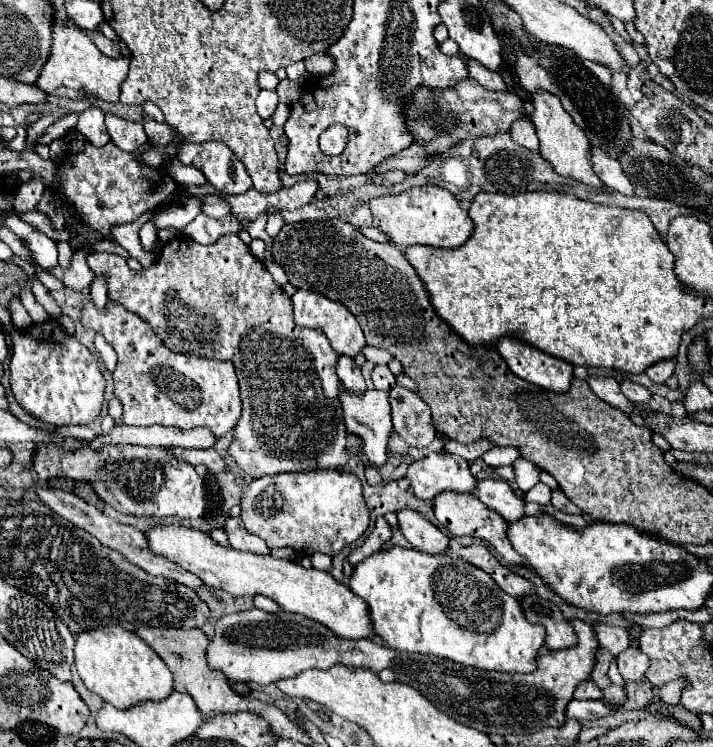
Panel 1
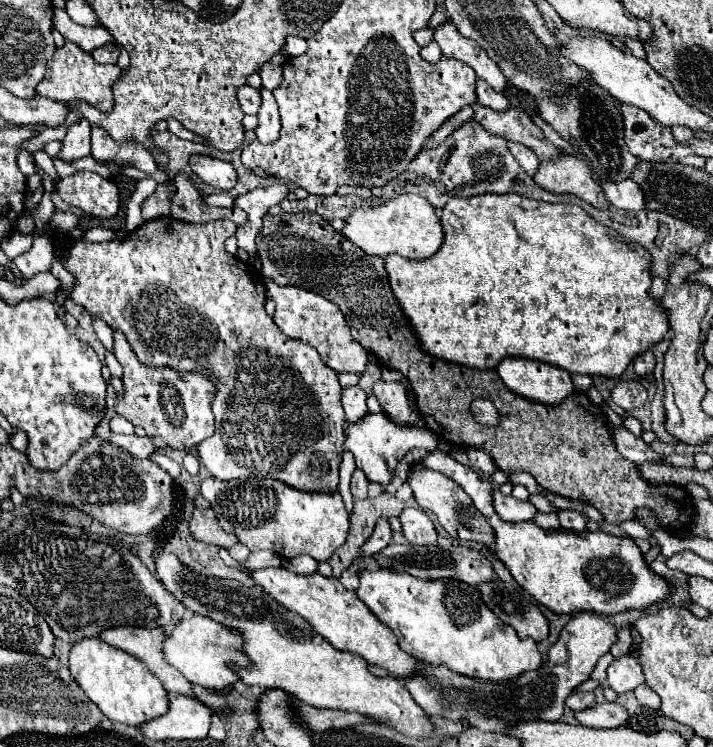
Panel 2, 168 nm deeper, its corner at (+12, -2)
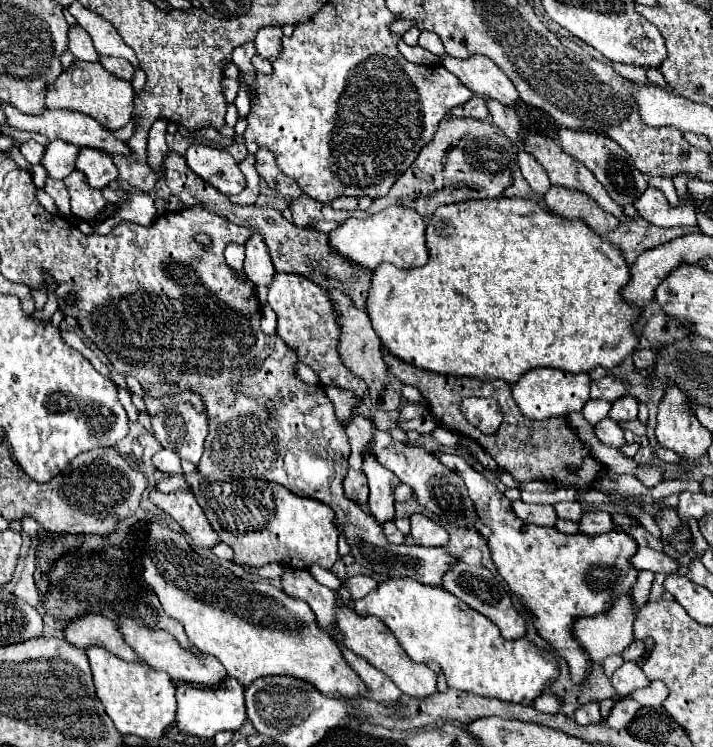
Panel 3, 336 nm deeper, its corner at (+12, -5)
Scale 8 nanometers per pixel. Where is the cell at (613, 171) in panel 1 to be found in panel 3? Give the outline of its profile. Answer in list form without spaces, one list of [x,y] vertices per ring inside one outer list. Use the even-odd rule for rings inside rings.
[[[646,188],[638,194],[636,202],[632,202],[638,216],[652,222],[660,228],[670,226],[694,226],[696,224],[696,212],[692,206],[678,206],[672,208],[664,194],[656,188]]]

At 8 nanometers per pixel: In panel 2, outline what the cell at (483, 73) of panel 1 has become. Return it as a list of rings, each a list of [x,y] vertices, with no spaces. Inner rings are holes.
[[[478,81],[476,83],[476,93],[478,93],[478,103],[484,107],[490,107],[494,111],[506,111],[508,109],[508,99],[502,93],[492,91],[492,87],[488,87],[488,83]]]

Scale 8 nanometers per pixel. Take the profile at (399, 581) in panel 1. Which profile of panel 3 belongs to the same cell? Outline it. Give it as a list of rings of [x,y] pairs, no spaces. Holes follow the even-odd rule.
[[[390,578],[382,584],[378,584],[378,588],[374,588],[362,600],[356,600],[352,606],[360,616],[380,618],[392,630],[392,634],[398,638],[398,642],[404,646],[406,654],[412,660],[424,662],[424,664],[426,662],[440,664],[448,686],[464,690],[464,692],[522,704],[522,702],[538,698],[542,694],[542,690],[552,680],[556,680],[560,674],[558,662],[550,652],[538,648],[528,638],[526,640],[504,640],[494,622],[490,622],[486,616],[478,614],[464,602],[460,602],[460,598],[456,598],[454,594],[450,594],[444,588],[424,586],[424,584],[414,582],[412,578]]]

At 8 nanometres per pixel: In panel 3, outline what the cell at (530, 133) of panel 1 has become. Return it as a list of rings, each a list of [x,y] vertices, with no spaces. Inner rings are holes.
[[[522,150],[522,152],[518,154],[518,166],[520,166],[520,172],[522,172],[524,180],[530,184],[530,188],[532,188],[538,196],[542,196],[542,194],[548,190],[550,180],[548,180],[546,170],[540,166],[540,162]]]

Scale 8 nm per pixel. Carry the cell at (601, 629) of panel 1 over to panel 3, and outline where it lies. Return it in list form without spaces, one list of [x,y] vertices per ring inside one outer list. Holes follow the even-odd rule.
[[[634,640],[624,652],[622,652],[622,658],[624,660],[640,660],[640,656],[644,654],[644,642],[642,640]]]

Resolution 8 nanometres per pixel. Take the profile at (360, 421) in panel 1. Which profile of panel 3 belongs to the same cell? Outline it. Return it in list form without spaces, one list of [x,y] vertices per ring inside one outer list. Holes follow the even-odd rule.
[[[372,450],[368,454],[364,454],[362,470],[364,470],[364,474],[368,478],[368,486],[370,486],[368,506],[372,510],[372,516],[380,524],[390,522],[394,518],[394,488],[400,480],[396,478],[396,474],[392,474],[384,466],[380,466],[380,462],[376,462],[376,456],[372,454]]]

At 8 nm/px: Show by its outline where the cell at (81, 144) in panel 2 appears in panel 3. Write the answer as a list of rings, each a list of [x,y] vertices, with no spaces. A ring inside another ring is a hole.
[[[50,142],[46,146],[44,152],[44,168],[48,172],[50,178],[56,180],[64,180],[74,168],[76,168],[76,154],[80,150],[76,150],[76,146],[72,146],[70,142]]]

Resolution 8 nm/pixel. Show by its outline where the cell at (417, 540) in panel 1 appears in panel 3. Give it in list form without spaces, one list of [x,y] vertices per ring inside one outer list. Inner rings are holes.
[[[412,514],[410,524],[412,524],[410,536],[420,546],[432,548],[432,546],[444,546],[448,542],[448,532],[440,524],[436,524],[434,520],[430,520],[422,514]]]

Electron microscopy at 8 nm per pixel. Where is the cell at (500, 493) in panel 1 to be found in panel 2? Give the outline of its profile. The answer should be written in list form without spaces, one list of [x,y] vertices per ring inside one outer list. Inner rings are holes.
[[[494,491],[494,507],[504,521],[534,521],[538,513],[530,501],[518,501],[512,495],[502,495],[500,491]]]

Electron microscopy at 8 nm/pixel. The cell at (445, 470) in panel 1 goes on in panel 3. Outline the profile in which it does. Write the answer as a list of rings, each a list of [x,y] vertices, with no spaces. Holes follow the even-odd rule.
[[[440,454],[438,460],[444,462],[444,466],[448,466],[452,472],[460,474],[480,520],[492,530],[490,552],[498,574],[534,614],[538,634],[548,640],[562,658],[568,660],[572,682],[584,682],[590,662],[572,638],[572,622],[574,618],[594,616],[602,610],[608,610],[616,596],[632,594],[638,580],[638,572],[630,564],[632,554],[638,550],[634,538],[618,530],[610,530],[600,536],[568,536],[556,528],[526,524],[514,518],[514,512],[506,508],[504,494],[494,488],[492,480],[476,472],[464,456]]]

